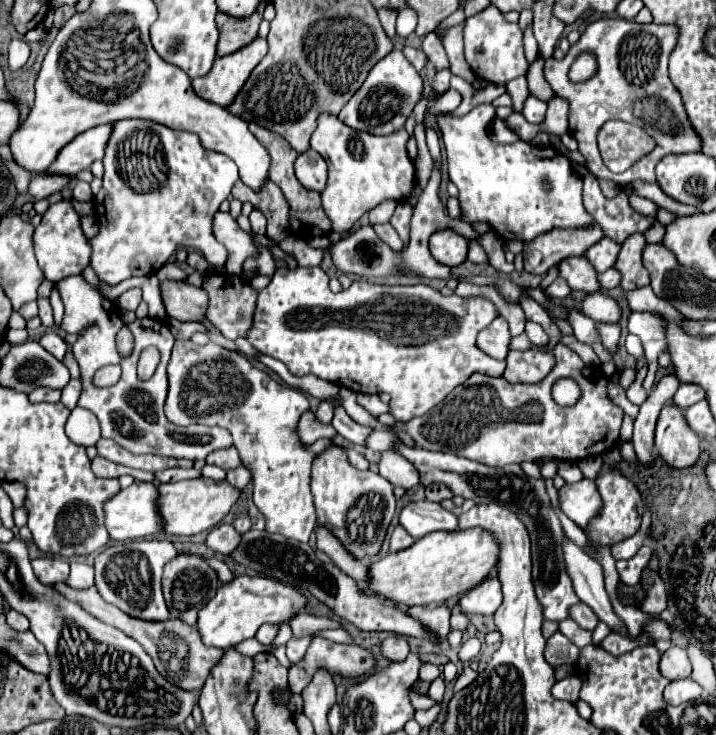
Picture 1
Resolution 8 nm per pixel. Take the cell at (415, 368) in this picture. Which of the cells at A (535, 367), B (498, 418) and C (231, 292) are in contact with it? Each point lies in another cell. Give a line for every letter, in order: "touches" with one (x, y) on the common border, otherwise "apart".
A: touches (504, 369)
B: touches (449, 393)
C: touches (252, 314)

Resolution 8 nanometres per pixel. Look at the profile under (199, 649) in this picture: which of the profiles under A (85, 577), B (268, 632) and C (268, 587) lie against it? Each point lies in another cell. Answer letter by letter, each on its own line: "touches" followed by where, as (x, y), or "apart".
A: touches (76, 587)
B: apart
C: touches (205, 643)

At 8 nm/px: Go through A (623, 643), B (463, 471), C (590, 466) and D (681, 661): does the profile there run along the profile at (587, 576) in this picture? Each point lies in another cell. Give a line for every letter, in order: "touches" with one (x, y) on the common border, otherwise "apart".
A: touches (619, 632)
B: touches (566, 571)
C: apart
D: apart

